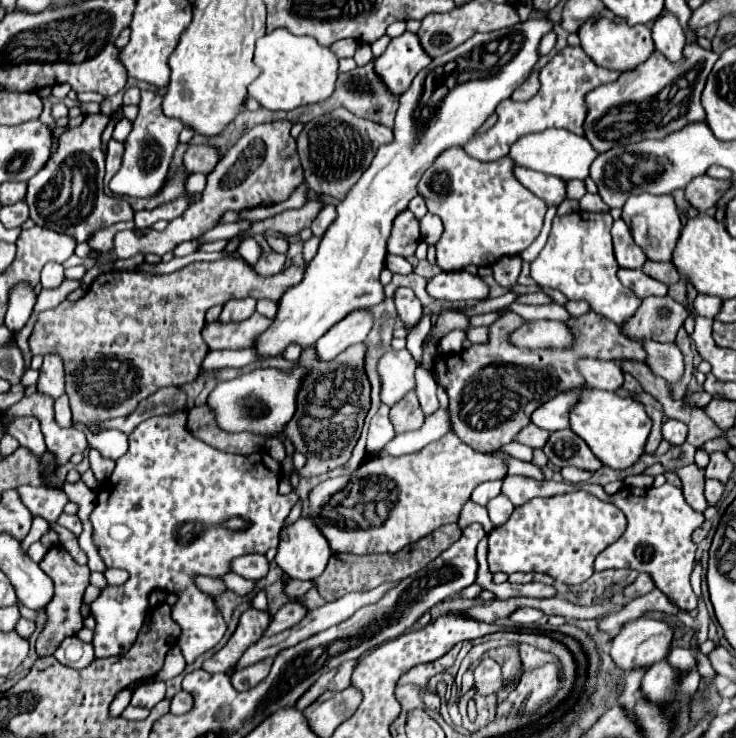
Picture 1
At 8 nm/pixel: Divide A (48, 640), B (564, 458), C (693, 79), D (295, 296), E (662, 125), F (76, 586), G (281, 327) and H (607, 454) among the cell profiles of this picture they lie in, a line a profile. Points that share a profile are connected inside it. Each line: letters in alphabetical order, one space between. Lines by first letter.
A F
B
C E
D G
H

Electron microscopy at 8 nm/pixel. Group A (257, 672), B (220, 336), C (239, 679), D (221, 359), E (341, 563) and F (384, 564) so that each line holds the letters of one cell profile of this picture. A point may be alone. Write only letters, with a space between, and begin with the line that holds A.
A C
B
D
E F

